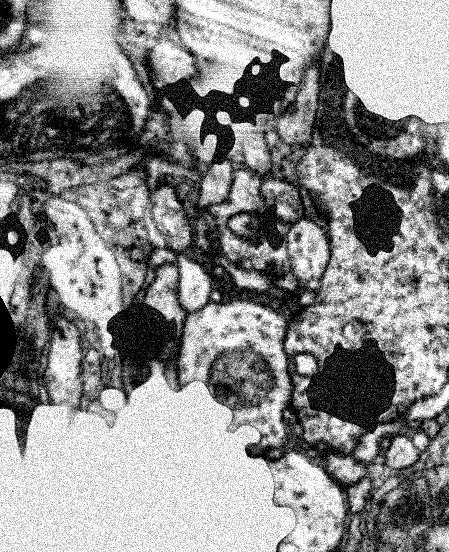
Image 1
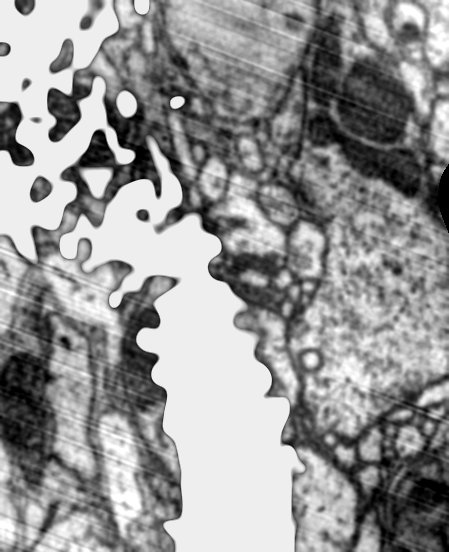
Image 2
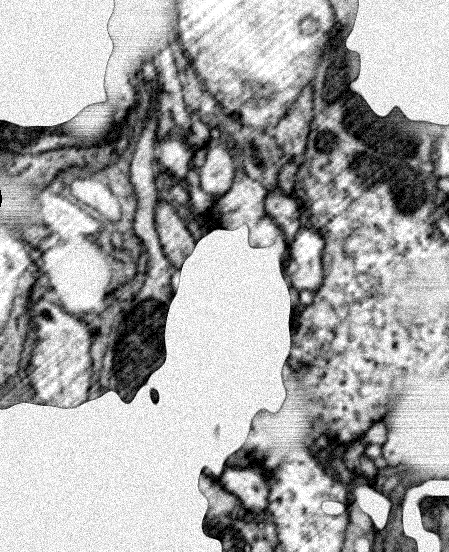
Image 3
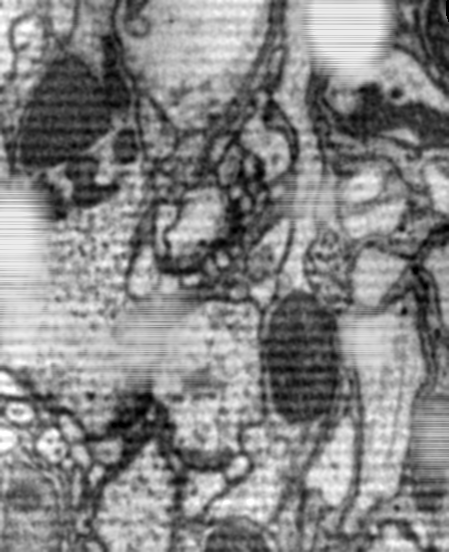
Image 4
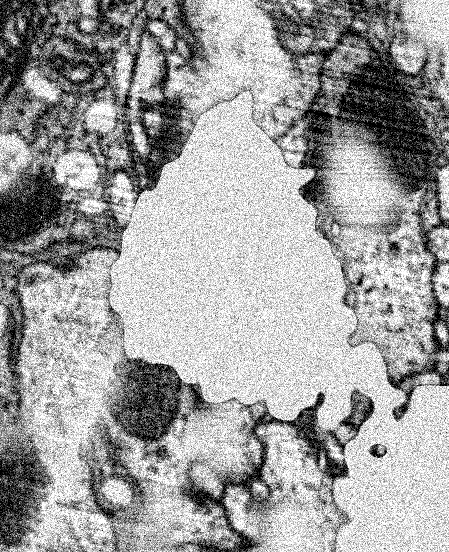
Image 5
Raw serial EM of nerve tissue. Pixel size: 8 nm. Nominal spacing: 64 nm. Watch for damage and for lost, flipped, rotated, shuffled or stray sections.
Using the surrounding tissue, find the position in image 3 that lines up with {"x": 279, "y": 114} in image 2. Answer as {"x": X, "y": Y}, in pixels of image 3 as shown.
{"x": 287, "y": 117}

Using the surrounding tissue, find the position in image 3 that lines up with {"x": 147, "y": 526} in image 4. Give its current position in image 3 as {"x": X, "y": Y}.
{"x": 301, "y": 526}

